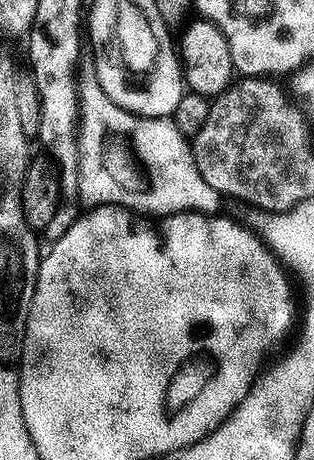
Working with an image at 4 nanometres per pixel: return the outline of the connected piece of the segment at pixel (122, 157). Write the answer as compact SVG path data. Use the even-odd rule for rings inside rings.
M60 54L57 58L53 58L53 63L47 68L45 78L43 78L47 80L40 79L38 81L37 91L42 101L56 101L57 99L60 99L61 102L73 102L76 99L79 101L78 109L80 126L77 130L79 150L77 165L79 165L79 174L77 176L77 194L79 196L80 202L83 204L82 207L92 209L101 205L117 205L120 208L125 208L126 210L132 211L138 215L148 216L151 218L171 216L173 213L181 212L208 211L210 209L208 208L209 200L207 198L207 196L209 197L208 186L206 182L204 182L204 179L201 178L200 172L197 170L195 162L192 160L187 161L187 150L185 147L185 142L183 144L182 140L177 138L175 134L175 128L171 124L172 121L156 117L133 115L131 112L117 106L117 104L113 102L113 100L99 88L99 80L89 72L87 72L87 75L82 78L79 84L79 93L75 93L75 63L78 62L79 58L75 54L71 56L67 55L68 54Z

